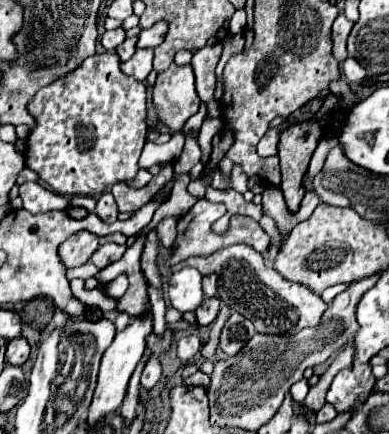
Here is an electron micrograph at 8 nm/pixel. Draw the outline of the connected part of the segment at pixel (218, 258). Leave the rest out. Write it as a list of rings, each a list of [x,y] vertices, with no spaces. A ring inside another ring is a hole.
[[[232,244],[230,248],[222,248],[212,256],[192,256],[173,265],[171,269],[172,272],[177,272],[186,266],[196,268],[202,276],[220,272],[218,296],[222,298],[222,302],[226,302],[232,310],[246,314],[246,318],[250,318],[254,322],[254,328],[262,334],[296,334],[298,330],[318,326],[326,310],[326,304],[318,294],[314,294],[306,286],[282,278],[274,268],[264,262],[260,254],[248,248],[248,244]]]

